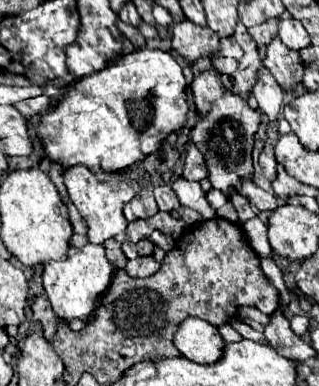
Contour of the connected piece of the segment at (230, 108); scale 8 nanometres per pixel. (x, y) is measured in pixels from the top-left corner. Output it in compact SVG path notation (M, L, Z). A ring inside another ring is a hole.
M224 89L224 95L214 101L208 115L200 117L200 121L194 125L190 133L192 143L206 159L208 179L212 187L222 191L224 195L230 195L232 191L240 191L242 181L252 179L254 175L252 147L254 147L254 133L258 131L260 125L260 117L262 113L258 109L252 109L242 95Z

